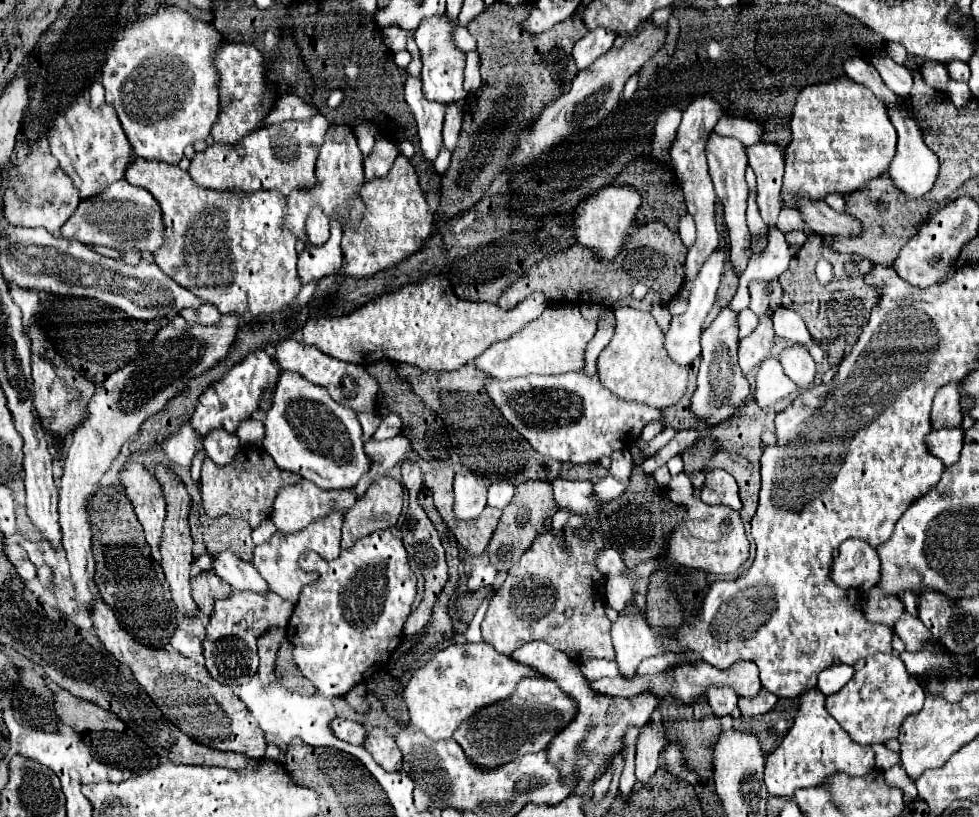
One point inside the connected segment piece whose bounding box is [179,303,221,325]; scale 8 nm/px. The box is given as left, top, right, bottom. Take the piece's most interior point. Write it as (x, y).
(207, 315)

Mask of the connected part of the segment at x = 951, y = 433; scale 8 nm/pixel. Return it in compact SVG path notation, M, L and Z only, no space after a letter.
M961 425L955 429L931 429L933 433L929 435L929 439L925 439L925 447L929 449L929 453L941 457L941 461L945 465L953 465L959 459L961 447L963 447L963 429Z

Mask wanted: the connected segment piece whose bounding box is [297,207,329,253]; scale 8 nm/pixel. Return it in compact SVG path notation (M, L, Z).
M311 209L311 219L305 223L305 239L297 241L297 251L301 253L309 245L323 245L329 239L329 217L319 209Z

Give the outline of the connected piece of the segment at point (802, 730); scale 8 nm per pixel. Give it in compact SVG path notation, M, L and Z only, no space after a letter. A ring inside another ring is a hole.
M811 689L811 693L801 695L801 705L793 723L793 737L789 737L789 751L779 751L777 757L767 757L765 785L769 795L793 797L795 789L817 787L835 773L863 777L873 769L875 769L873 749L853 743L851 737L841 729L841 725L827 713L825 695L819 689ZM805 751L807 757L791 757Z

